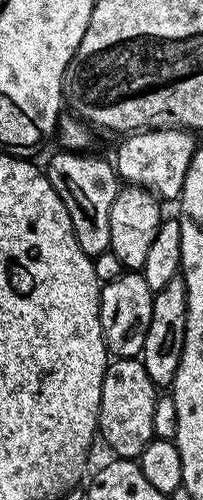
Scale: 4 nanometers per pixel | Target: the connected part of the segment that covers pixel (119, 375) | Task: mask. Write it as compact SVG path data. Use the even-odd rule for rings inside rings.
M122 356L112 358L108 361L108 369L102 378L102 398L100 399L100 418L98 421L98 436L102 441L108 443L108 448L112 451L113 457L122 460L136 460L146 450L148 443L156 435L154 430L154 406L158 389L150 374L146 374L146 366L139 358Z

